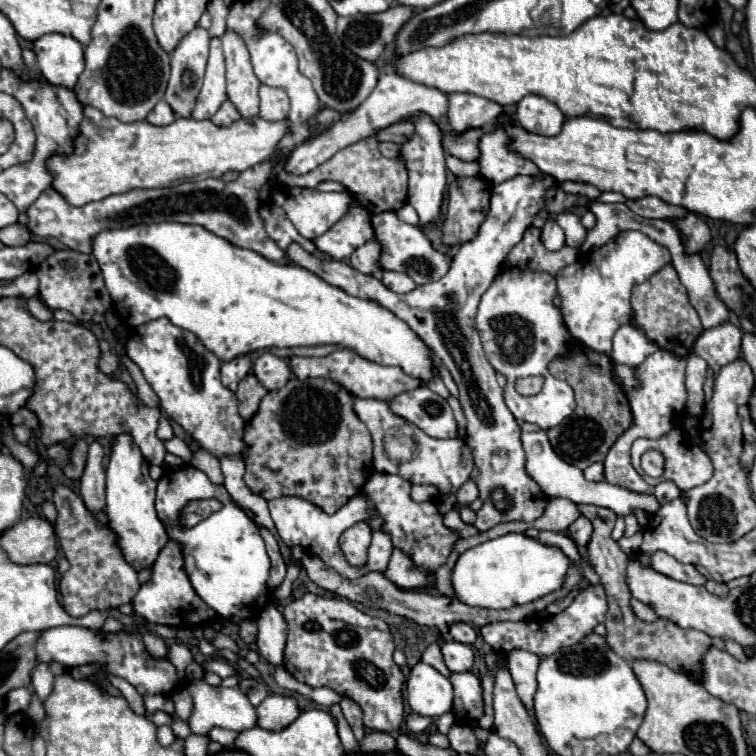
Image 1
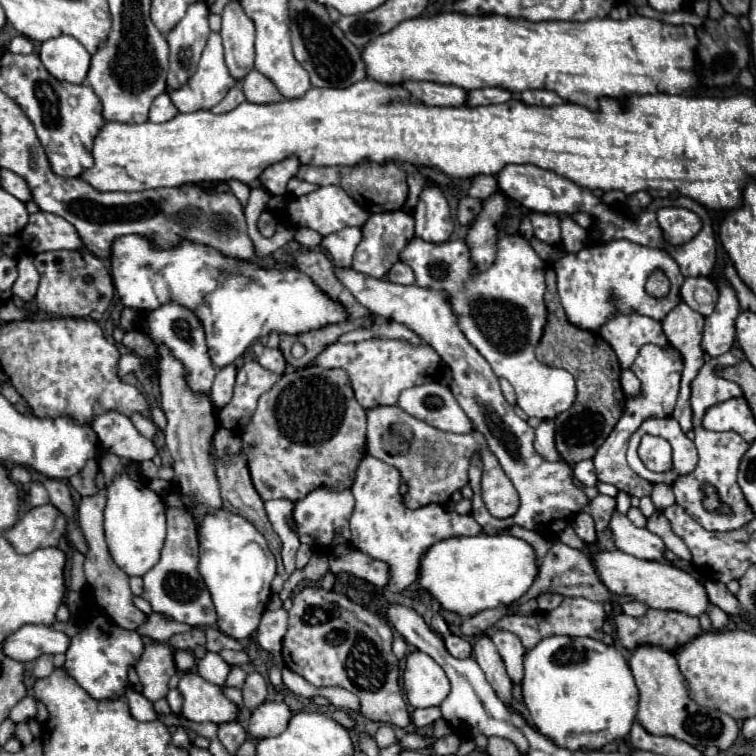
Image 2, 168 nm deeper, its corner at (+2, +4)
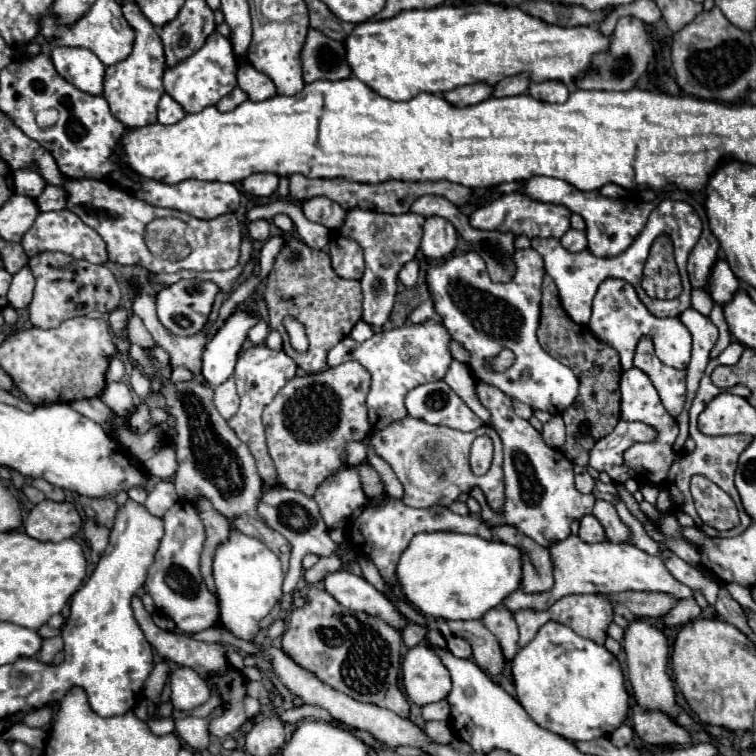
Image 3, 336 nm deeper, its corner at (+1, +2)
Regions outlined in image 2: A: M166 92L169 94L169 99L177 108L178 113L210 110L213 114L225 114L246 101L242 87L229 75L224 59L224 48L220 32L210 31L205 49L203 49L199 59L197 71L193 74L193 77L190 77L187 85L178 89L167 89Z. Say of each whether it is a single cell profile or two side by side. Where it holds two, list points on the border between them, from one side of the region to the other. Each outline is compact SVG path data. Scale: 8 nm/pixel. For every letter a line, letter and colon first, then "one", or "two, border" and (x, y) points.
A: two, border (237, 84), (233, 85), (211, 110)

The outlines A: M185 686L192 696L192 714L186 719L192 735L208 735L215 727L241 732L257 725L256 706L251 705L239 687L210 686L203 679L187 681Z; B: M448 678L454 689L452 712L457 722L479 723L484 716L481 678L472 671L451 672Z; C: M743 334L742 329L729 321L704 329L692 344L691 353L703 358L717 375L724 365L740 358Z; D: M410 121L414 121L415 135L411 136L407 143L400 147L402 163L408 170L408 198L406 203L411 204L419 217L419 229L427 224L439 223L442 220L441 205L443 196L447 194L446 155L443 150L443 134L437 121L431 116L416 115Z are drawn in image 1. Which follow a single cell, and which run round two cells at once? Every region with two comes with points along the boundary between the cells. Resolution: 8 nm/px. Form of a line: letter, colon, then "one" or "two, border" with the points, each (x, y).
A: one
B: one
C: one
D: one

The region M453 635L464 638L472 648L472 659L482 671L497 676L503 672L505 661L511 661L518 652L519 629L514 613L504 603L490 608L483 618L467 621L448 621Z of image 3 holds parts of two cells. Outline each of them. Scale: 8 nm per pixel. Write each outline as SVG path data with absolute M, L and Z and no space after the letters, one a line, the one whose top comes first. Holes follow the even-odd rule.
M504 603L490 608L483 618L481 618L487 630L490 630L504 653L505 661L511 661L518 652L519 629L514 613L506 609Z
M482 619L448 621L453 635L464 638L472 648L472 659L482 671L497 676L503 672L505 656L496 636L486 629Z

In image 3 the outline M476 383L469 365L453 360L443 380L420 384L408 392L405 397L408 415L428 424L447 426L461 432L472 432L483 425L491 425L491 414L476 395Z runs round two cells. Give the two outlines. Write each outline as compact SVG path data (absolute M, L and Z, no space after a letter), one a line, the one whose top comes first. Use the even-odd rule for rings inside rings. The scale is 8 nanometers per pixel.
M453 360L443 381L464 400L472 412L482 420L483 425L491 425L491 414L476 395L477 380L474 379L469 365Z
M443 380L420 384L405 397L409 416L428 424L472 432L483 426L464 400Z

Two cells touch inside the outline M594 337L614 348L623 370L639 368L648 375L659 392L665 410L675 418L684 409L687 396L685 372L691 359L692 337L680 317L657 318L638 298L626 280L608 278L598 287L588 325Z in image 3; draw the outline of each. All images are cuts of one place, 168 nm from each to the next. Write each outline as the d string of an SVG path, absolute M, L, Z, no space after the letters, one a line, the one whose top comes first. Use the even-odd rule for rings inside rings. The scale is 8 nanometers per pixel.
M608 278L600 284L592 301L591 318L587 326L597 340L616 350L623 370L633 367L637 344L642 337L650 338L656 357L666 366L685 370L690 362L693 340L680 317L654 316L646 309L634 287L626 280Z
M642 337L637 344L633 367L648 375L659 392L665 410L675 418L684 409L687 396L687 375L685 370L666 366L656 357L650 338Z

